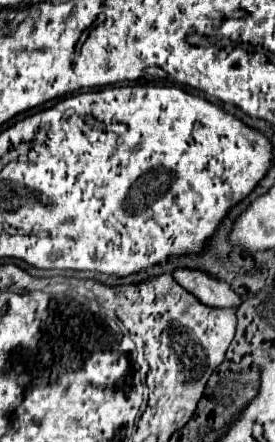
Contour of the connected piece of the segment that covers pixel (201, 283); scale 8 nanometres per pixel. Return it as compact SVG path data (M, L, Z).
M174 268L174 280L182 284L190 294L194 294L206 306L238 306L242 300L230 290L226 282L216 280L212 274L194 268Z

